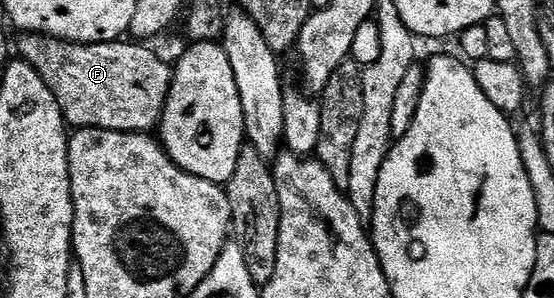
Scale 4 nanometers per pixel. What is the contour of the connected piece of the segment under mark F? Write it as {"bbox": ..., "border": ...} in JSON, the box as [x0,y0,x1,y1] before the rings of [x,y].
{"bbox":[18,34,173,134],"border":[[[23,34],[20,37],[18,57],[22,61],[28,62],[33,68],[37,68],[37,72],[41,76],[41,80],[45,80],[45,84],[49,84],[49,92],[53,92],[53,96],[57,96],[57,104],[63,113],[63,121],[71,128],[101,128],[102,130],[116,130],[117,132],[129,132],[130,134],[142,134],[151,132],[159,125],[159,121],[163,119],[163,109],[167,103],[169,96],[169,88],[171,87],[171,76],[173,73],[170,65],[166,66],[153,51],[150,45],[140,44],[138,41],[116,40],[113,42],[67,42],[63,38],[51,38],[47,34]]]}

